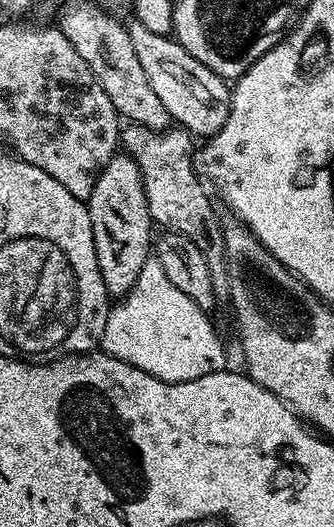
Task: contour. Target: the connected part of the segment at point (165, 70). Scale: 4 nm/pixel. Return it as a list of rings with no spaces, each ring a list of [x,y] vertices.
[[[135,18],[127,21],[138,62],[154,89],[154,94],[162,101],[173,121],[198,138],[207,138],[217,133],[229,116],[231,89],[227,81],[214,74],[208,66],[202,65],[173,37],[156,35]]]

